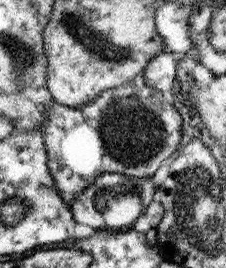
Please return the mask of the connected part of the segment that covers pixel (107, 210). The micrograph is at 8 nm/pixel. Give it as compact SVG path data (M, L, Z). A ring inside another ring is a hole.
M110 173L100 175L90 187L83 189L80 195L73 199L70 210L74 221L80 223L80 225L88 225L88 227L92 227L95 230L104 227L109 229L125 229L135 222L143 209L154 199L154 184L151 177L134 178L118 173ZM92 199L92 211L94 213L100 211L102 215L88 215L88 203L92 203Z

